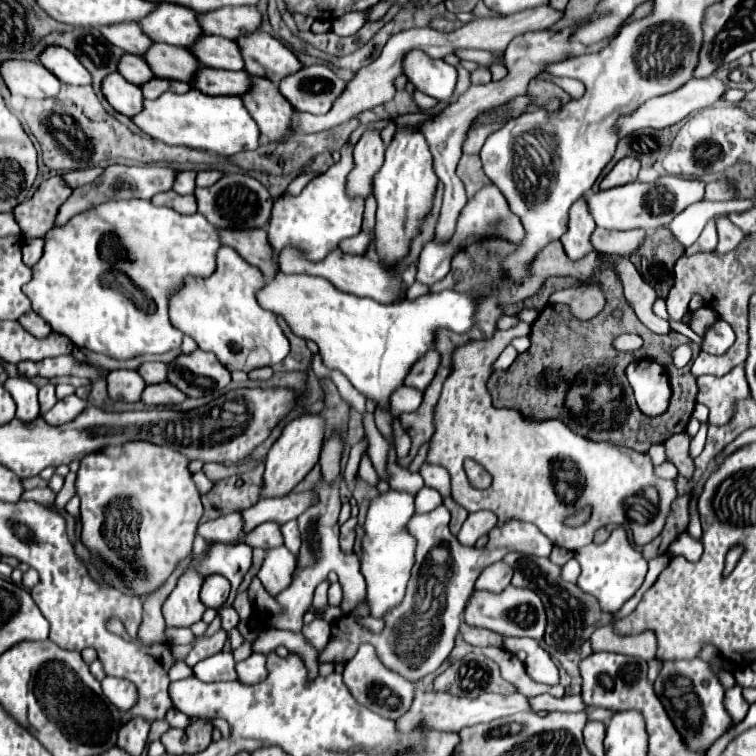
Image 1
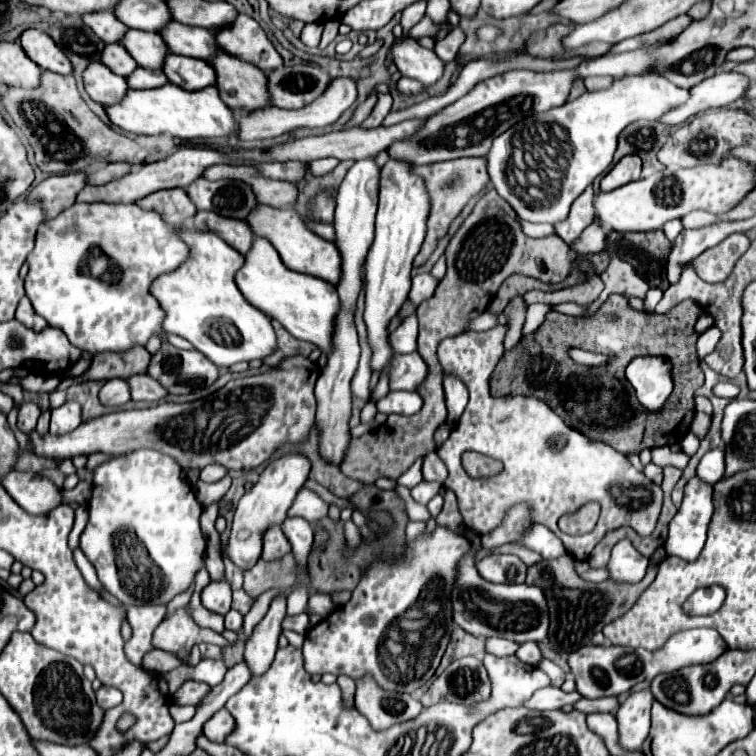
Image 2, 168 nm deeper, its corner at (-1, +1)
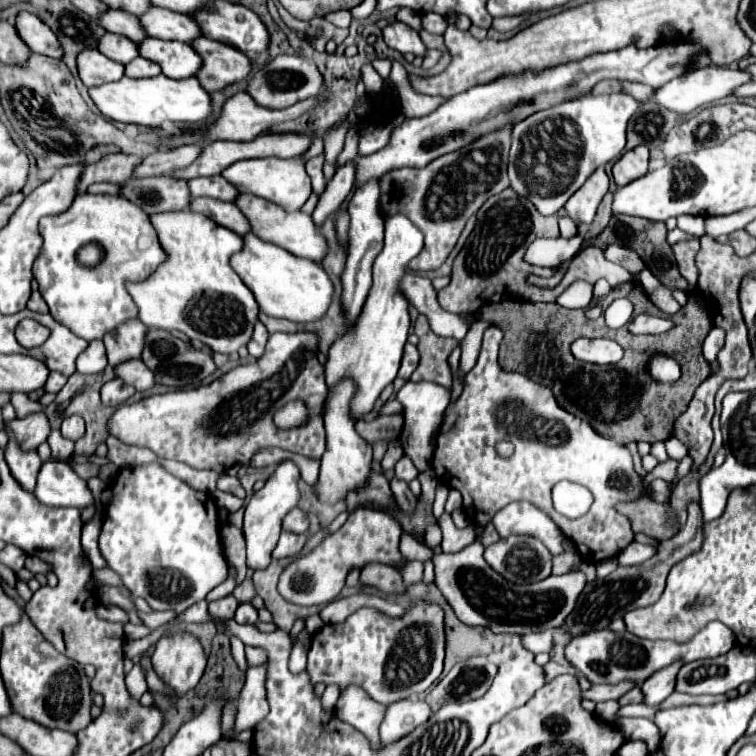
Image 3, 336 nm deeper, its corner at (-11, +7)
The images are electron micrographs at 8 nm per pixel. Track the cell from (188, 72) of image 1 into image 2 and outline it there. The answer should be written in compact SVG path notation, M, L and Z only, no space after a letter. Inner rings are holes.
M135 28L127 30L127 34L121 38L121 44L143 68L161 68L161 60L169 52L159 34Z

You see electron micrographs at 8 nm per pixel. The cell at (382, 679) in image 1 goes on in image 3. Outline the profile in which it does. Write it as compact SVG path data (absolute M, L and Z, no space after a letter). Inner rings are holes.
M399 700L391 702L385 710L385 718L379 726L381 740L385 744L399 740L401 736L409 734L415 726L425 722L431 716L431 708L425 700Z

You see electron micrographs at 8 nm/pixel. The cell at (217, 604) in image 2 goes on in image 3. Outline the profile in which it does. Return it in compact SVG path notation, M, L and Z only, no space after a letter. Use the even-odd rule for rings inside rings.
M229 594L229 596L225 596L225 598L213 600L213 602L209 604L209 612L211 612L213 616L217 616L217 618L233 618L237 606L239 606L237 598L235 598L233 594Z

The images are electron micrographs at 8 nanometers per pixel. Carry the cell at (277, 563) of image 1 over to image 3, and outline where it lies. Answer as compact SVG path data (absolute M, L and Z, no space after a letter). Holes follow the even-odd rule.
M267 662L261 666L251 666L247 670L245 686L239 694L239 706L237 706L237 720L235 730L241 732L245 728L255 728L259 720L269 712L267 698L265 698L265 678L267 678Z

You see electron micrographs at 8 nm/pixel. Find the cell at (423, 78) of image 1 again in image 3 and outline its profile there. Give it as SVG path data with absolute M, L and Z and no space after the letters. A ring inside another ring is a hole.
M395 22L393 26L385 28L385 30L383 30L383 38L385 38L385 42L387 42L389 48L393 48L393 50L397 50L397 52L401 52L401 54L411 52L411 54L415 54L415 56L425 58L427 52L429 52L427 46L423 44L419 32L415 32L413 28L409 28L409 26L403 24L403 22Z

